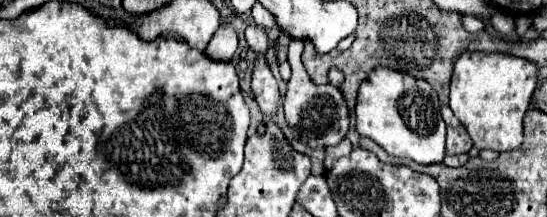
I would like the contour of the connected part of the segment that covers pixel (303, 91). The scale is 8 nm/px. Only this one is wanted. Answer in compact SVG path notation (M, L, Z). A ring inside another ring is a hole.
M294 39L290 43L290 49L288 49L288 63L292 67L292 77L288 81L284 103L282 103L284 115L290 123L290 127L298 129L298 135L300 135L302 143L306 143L310 147L338 145L344 139L344 135L348 131L348 123L350 123L350 113L348 113L346 101L344 101L338 87L312 83L312 79L308 77L304 65L300 61L302 49L304 49L304 45L302 45L300 39Z

